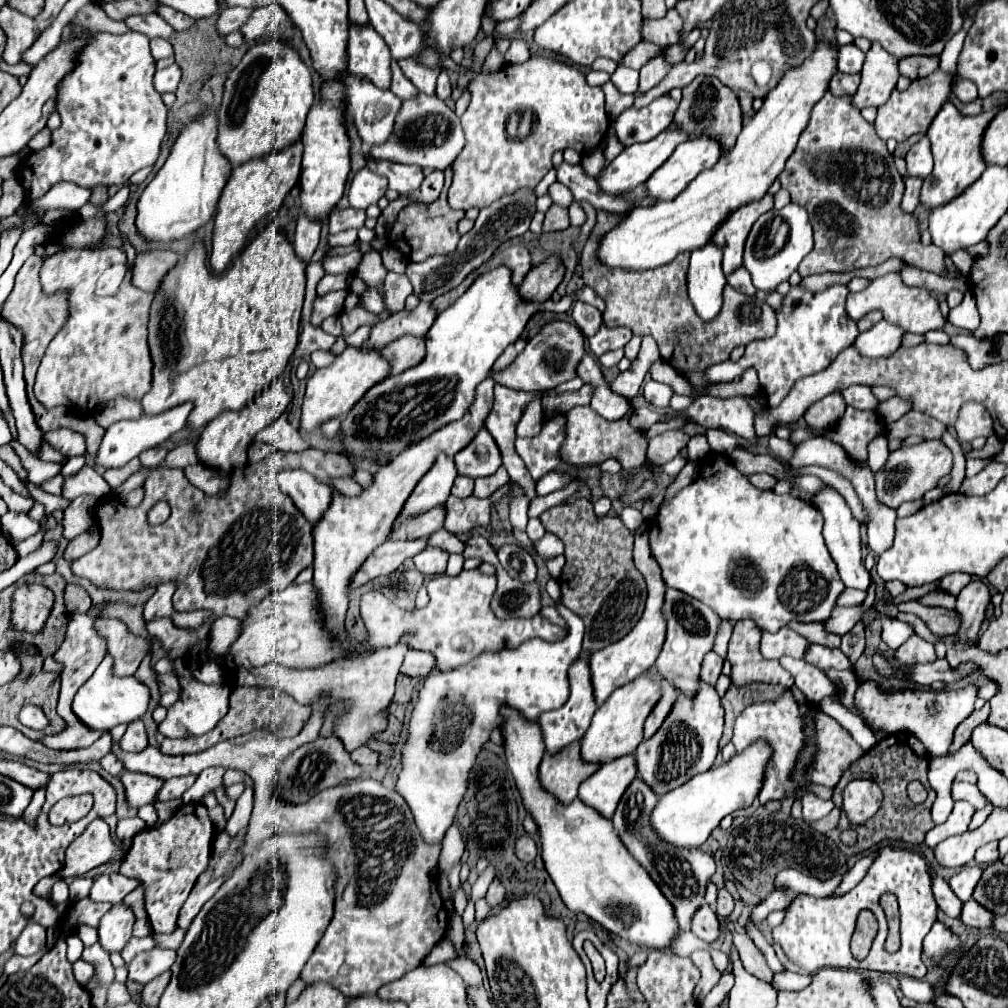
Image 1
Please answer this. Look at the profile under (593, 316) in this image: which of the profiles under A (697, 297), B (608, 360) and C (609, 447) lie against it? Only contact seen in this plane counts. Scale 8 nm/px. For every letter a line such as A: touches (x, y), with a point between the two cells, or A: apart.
A: apart
B: apart
C: apart

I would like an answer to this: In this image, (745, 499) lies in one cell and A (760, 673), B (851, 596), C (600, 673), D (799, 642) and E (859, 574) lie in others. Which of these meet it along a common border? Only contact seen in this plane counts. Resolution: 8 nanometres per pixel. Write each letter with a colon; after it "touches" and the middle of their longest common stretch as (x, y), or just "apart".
A: touches (752, 621)
B: touches (838, 596)
C: touches (655, 558)
D: touches (775, 631)
E: touches (826, 546)

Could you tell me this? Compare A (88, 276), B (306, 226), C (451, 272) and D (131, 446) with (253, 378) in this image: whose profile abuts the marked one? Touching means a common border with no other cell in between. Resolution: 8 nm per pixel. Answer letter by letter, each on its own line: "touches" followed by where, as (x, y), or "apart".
A: touches (149, 349)
B: touches (296, 254)
C: apart
D: touches (174, 407)

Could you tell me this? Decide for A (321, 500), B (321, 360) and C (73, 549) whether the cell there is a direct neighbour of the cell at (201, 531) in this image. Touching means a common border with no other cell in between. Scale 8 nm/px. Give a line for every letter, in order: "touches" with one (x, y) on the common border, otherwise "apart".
A: touches (304, 471)
B: apart
C: touches (91, 549)

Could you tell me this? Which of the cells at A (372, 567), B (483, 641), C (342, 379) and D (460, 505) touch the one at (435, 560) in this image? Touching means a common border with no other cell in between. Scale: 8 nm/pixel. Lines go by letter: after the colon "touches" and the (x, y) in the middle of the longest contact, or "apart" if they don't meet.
A: touches (420, 551)
B: touches (436, 574)
C: apart
D: apart

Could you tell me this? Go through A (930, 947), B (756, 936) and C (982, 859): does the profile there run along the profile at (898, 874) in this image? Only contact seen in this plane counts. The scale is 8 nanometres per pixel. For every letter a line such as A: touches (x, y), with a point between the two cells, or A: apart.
A: touches (924, 938)
B: touches (772, 937)
C: apart

